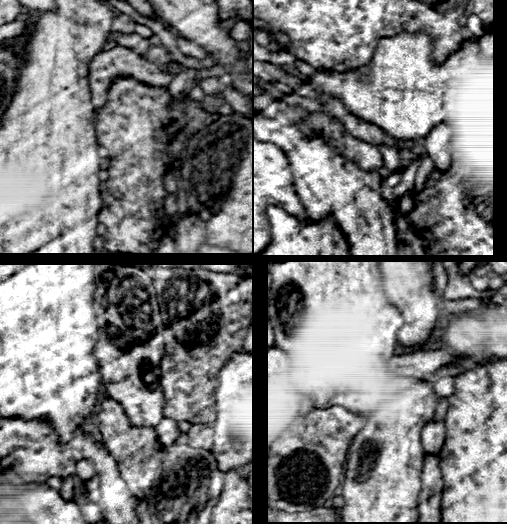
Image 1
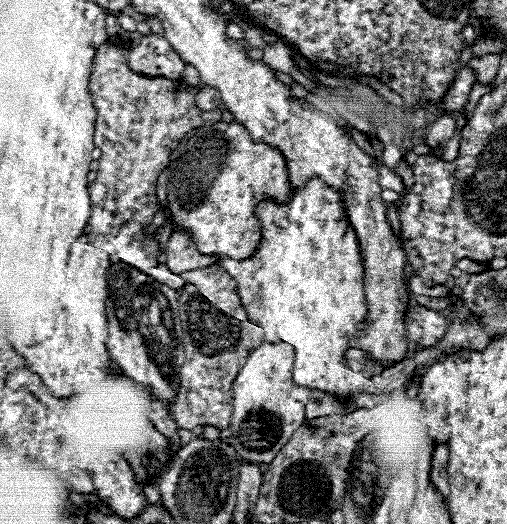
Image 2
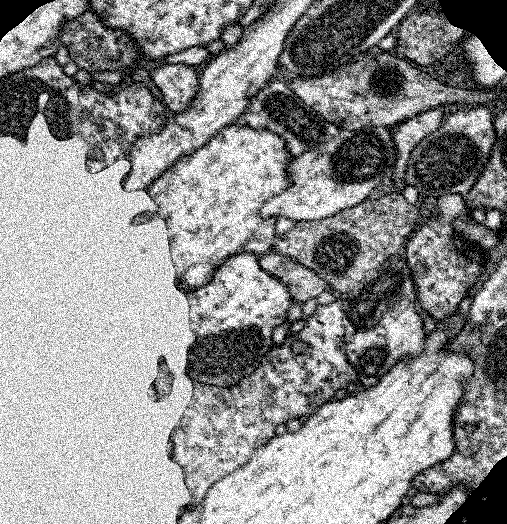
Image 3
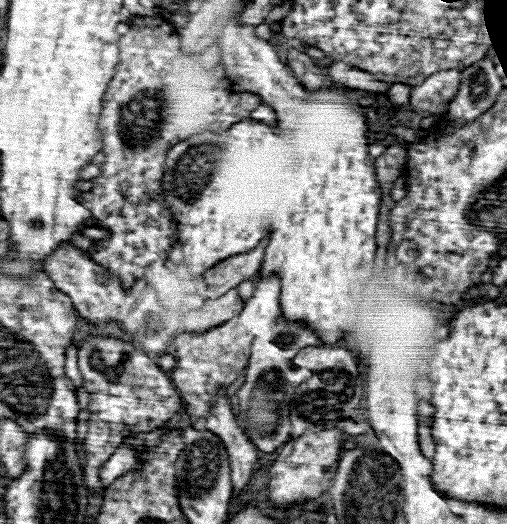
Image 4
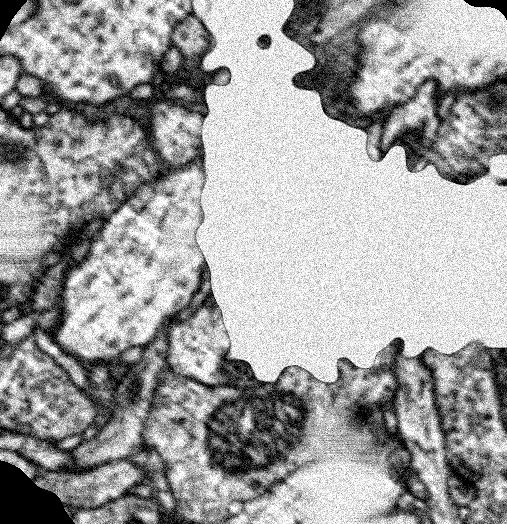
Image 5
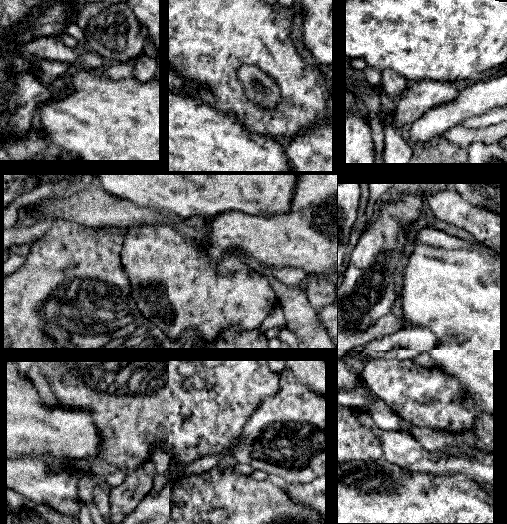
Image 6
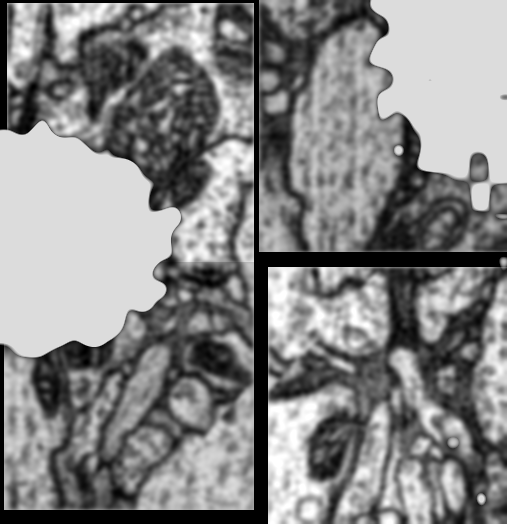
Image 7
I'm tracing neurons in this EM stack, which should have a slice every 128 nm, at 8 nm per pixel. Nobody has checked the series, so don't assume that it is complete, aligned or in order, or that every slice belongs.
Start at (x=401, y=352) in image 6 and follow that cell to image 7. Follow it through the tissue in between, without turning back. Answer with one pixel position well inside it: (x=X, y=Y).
(x=189, y=397)

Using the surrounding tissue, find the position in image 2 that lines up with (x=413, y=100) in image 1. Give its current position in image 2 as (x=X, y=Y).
(x=411, y=101)

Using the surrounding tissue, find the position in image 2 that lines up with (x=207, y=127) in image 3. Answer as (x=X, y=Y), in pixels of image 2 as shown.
(x=366, y=318)

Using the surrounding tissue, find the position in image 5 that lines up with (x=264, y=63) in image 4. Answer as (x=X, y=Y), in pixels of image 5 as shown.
(x=130, y=409)

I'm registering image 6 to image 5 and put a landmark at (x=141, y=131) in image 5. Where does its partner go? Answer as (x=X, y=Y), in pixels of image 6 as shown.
(x=317, y=100)

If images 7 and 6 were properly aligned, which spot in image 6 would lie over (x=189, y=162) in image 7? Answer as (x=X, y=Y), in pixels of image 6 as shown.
(x=137, y=305)

